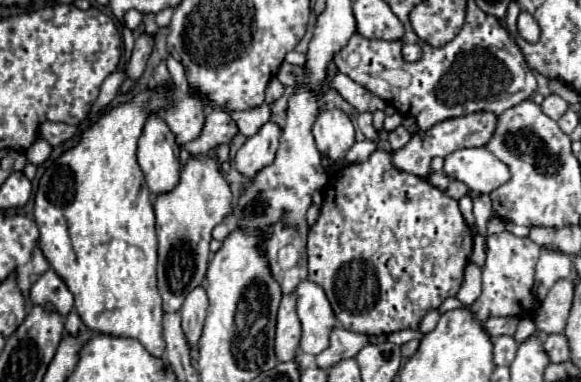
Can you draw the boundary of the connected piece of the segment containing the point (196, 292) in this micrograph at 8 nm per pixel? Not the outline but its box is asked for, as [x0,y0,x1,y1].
[181,285,207,363]

